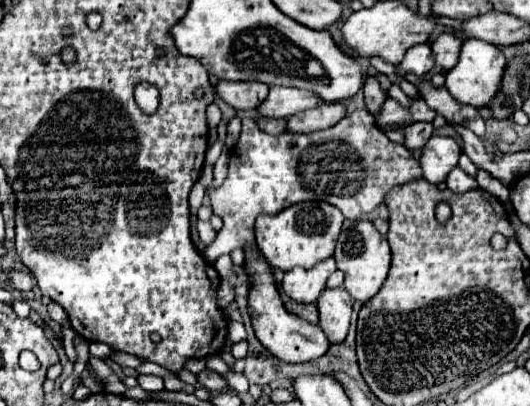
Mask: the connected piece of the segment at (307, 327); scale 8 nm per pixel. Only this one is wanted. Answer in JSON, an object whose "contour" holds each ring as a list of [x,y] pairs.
{"contour":[[[243,249],[245,253],[245,273],[249,275],[249,315],[253,321],[253,329],[257,339],[281,361],[285,363],[305,363],[305,361],[313,361],[317,357],[323,357],[329,349],[329,339],[325,337],[325,333],[319,329],[319,325],[311,325],[303,319],[299,319],[297,315],[287,313],[287,309],[283,307],[281,295],[277,291],[275,279],[273,279],[273,269],[271,265],[263,259],[263,255],[259,253],[259,249]]]}

